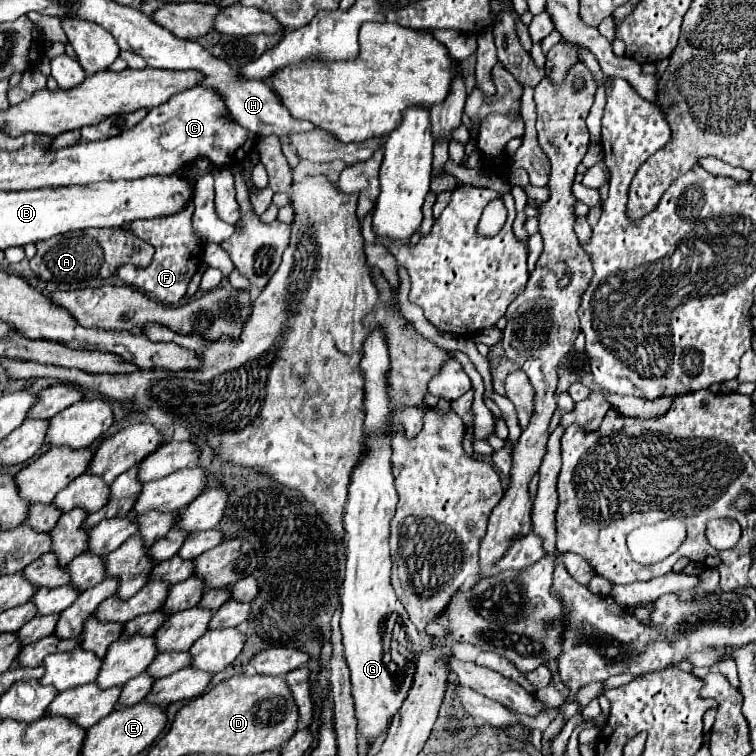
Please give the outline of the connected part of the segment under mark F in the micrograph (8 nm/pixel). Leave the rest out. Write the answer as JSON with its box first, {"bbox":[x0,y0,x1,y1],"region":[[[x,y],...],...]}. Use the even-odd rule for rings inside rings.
{"bbox":[115,203,203,303],"region":[[[193,203],[189,205],[189,209],[183,209],[183,213],[175,213],[175,217],[157,217],[155,221],[143,219],[127,225],[133,235],[155,247],[155,255],[145,269],[133,269],[133,265],[121,265],[115,275],[123,279],[127,285],[145,291],[151,299],[165,303],[179,303],[187,293],[191,277],[197,273],[199,265],[203,263],[203,243],[197,237],[191,221],[193,221]]]}

